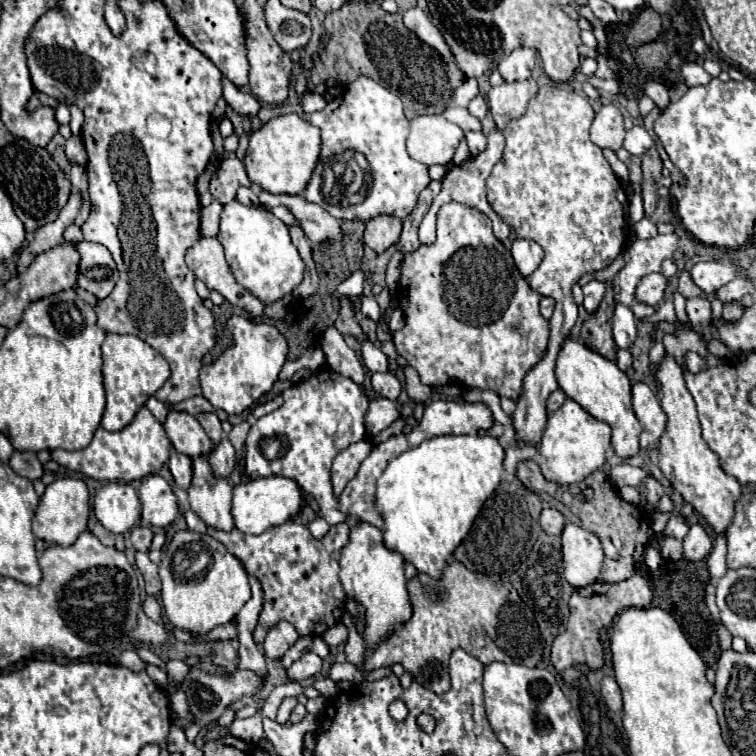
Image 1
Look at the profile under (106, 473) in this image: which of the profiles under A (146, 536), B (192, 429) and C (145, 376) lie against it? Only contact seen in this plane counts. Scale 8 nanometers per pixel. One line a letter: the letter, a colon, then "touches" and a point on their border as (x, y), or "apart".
A: apart
B: touches (167, 435)
C: touches (126, 425)

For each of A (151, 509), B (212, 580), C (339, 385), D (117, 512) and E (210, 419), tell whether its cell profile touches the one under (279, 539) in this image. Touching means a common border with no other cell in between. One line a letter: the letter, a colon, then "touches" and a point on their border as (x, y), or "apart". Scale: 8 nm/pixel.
A: apart
B: touches (228, 551)
C: touches (339, 523)
D: apart
E: apart

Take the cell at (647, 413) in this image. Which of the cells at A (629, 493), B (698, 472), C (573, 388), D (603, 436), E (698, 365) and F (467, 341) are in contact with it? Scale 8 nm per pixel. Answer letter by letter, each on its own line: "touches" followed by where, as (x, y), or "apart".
A: apart
B: touches (666, 418)
C: touches (637, 417)
D: apart
E: apart
F: apart

